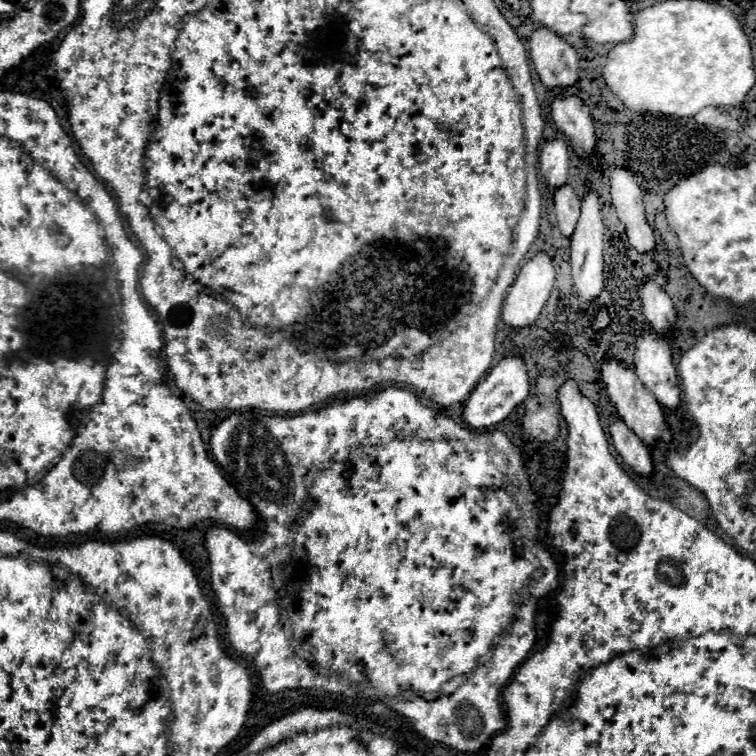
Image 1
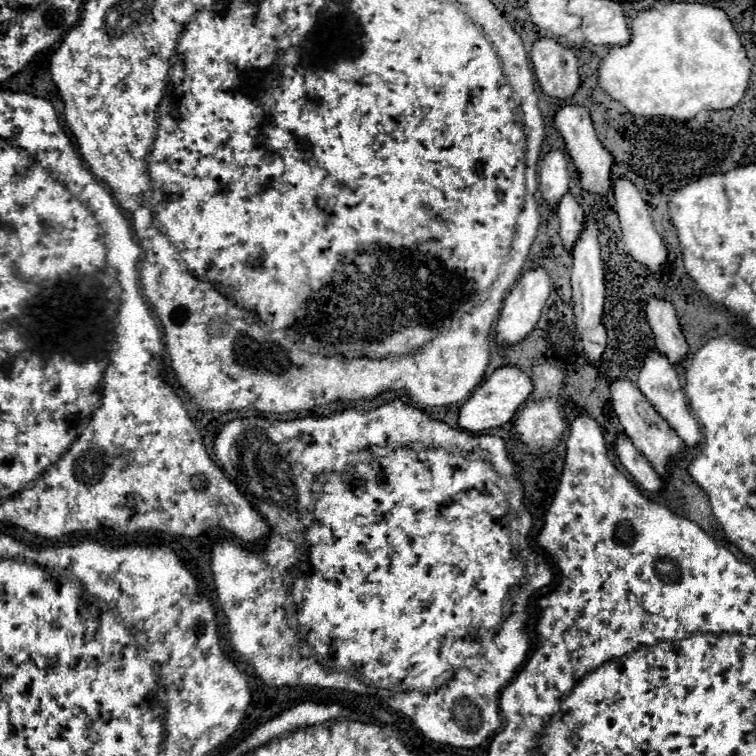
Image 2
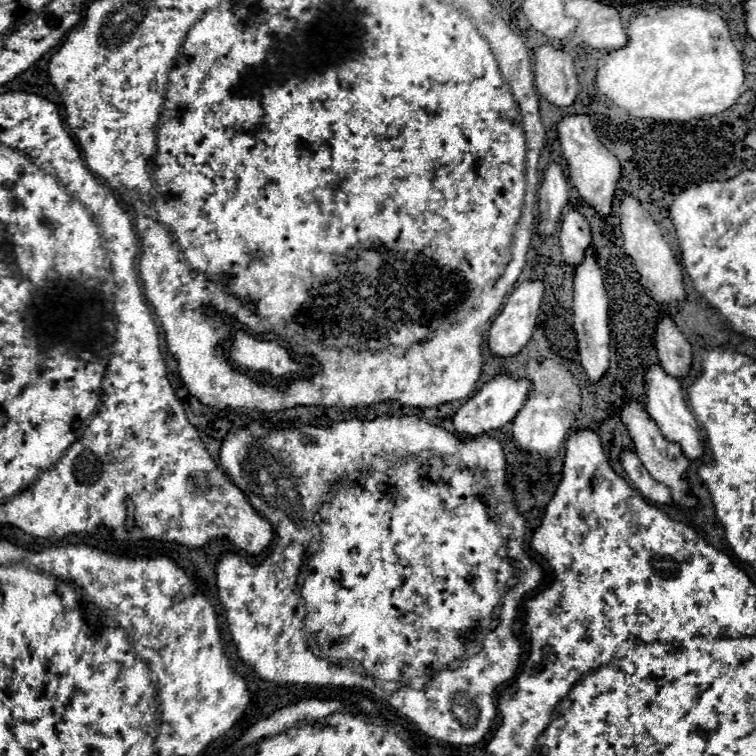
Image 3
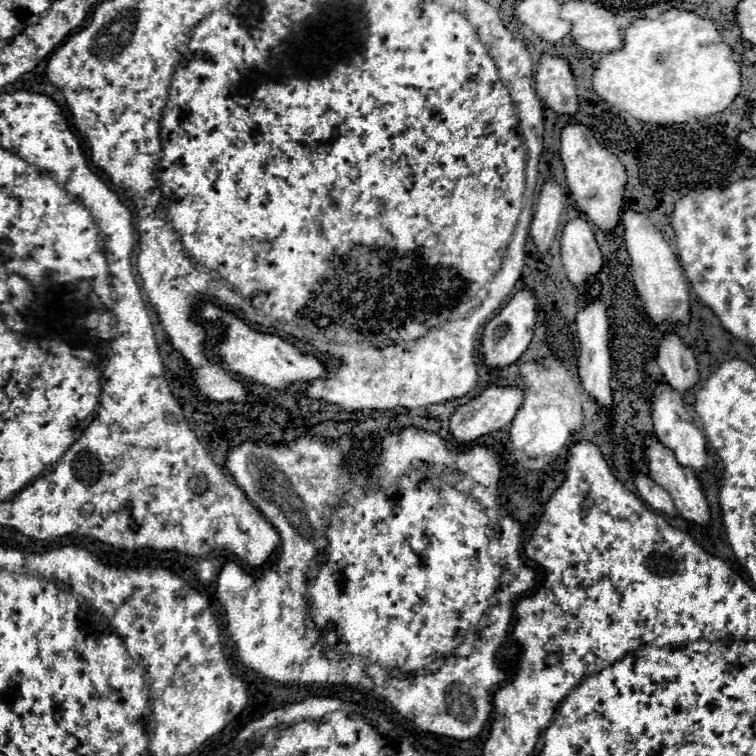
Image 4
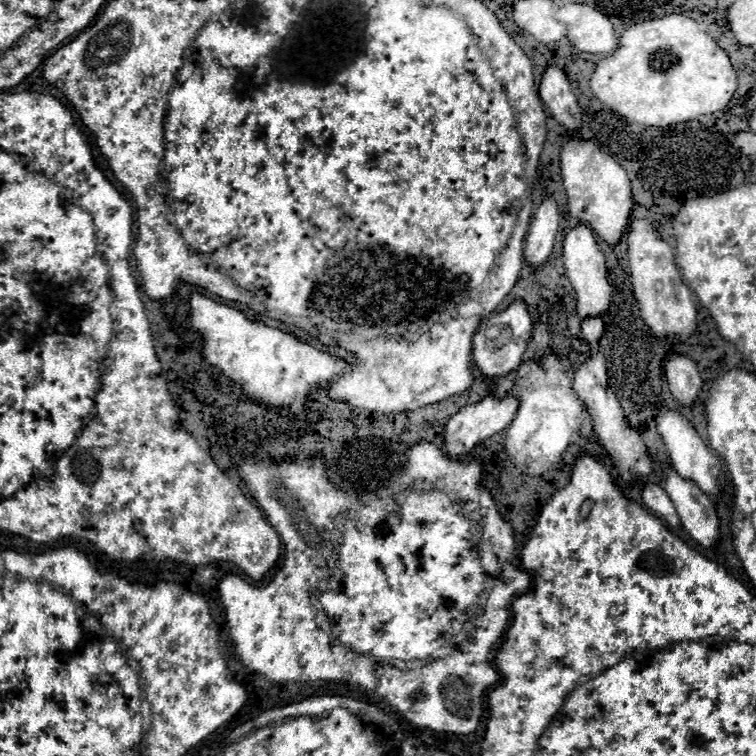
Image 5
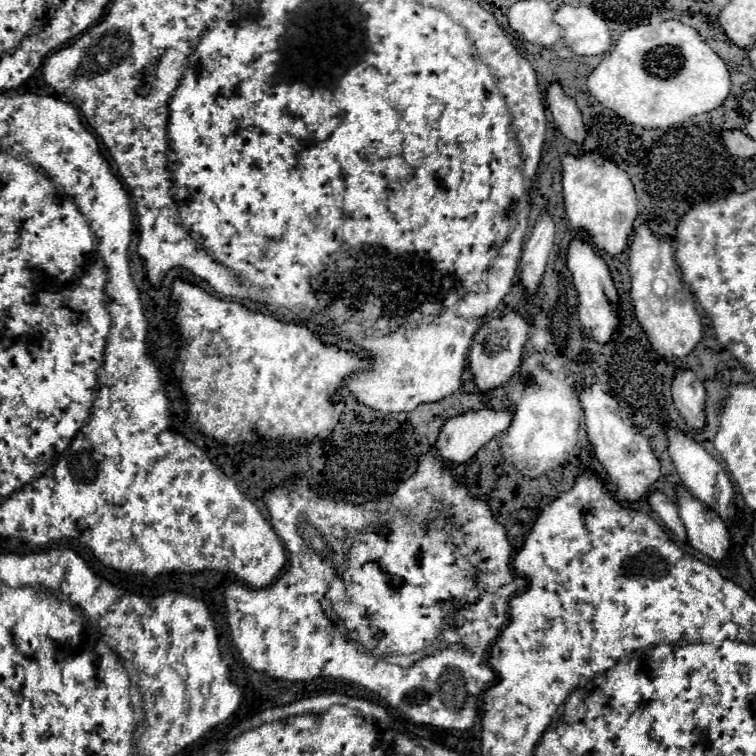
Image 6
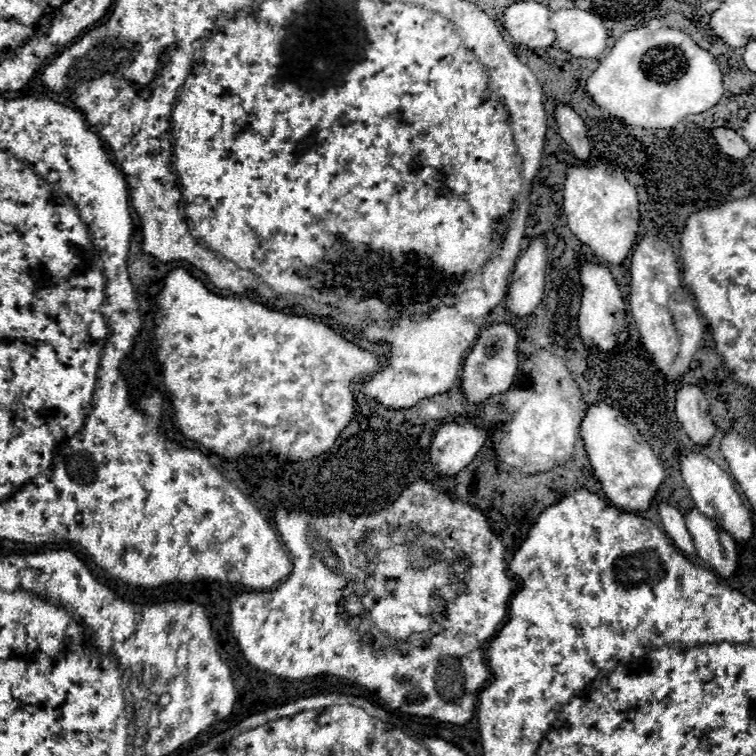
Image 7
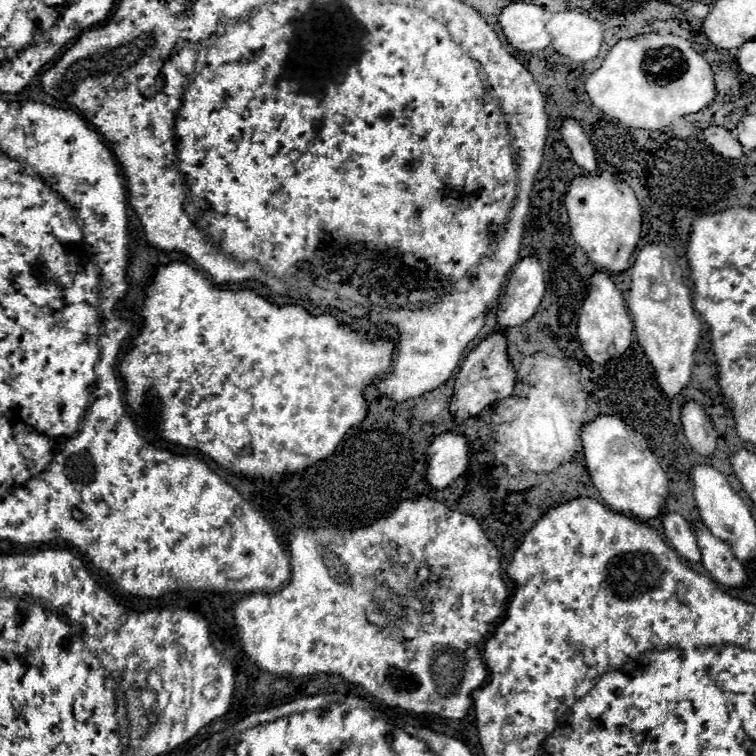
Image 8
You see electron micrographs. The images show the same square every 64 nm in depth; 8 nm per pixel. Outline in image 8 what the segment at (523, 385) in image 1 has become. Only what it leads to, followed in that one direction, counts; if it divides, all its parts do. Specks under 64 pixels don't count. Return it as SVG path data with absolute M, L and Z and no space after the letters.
M446 432L426 450L426 482L430 492L438 492L456 482L466 472L470 458L468 444L462 436Z

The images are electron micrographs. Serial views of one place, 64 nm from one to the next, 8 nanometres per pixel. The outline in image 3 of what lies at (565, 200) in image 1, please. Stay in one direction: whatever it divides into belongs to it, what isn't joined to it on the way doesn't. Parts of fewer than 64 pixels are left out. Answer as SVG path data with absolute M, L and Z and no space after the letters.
M566 206L562 212L560 246L562 246L562 258L572 272L584 260L584 250L590 246L594 248L588 220L582 214L578 214L572 206Z

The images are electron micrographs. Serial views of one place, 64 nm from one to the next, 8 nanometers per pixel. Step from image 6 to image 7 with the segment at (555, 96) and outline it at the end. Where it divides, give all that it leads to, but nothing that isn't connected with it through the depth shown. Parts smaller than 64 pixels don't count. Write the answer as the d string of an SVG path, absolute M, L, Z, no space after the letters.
M558 106L556 108L556 122L558 132L564 138L564 142L570 146L572 154L580 162L590 162L590 142L586 136L586 126L582 118L570 108L570 106Z

